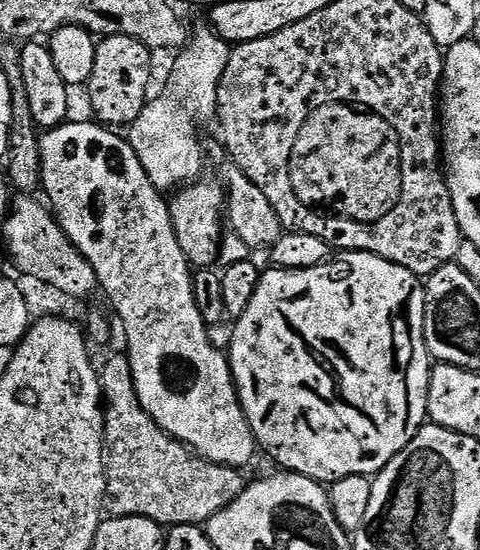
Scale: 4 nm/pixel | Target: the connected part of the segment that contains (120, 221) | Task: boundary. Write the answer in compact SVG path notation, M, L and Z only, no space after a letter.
M67 121L41 132L41 190L46 191L48 206L63 233L92 265L101 290L106 290L126 330L125 350L140 405L144 405L160 429L179 439L191 451L198 452L202 458L222 463L225 467L245 468L245 463L252 462L256 452L254 434L238 396L227 352L223 348L221 351L210 340L211 328L197 308L192 268L184 257L184 249L180 249L169 202L163 192L152 185L148 173L144 173L144 165L140 165L140 157L136 157L129 138L122 136L121 139L117 130L97 121L74 122Z

